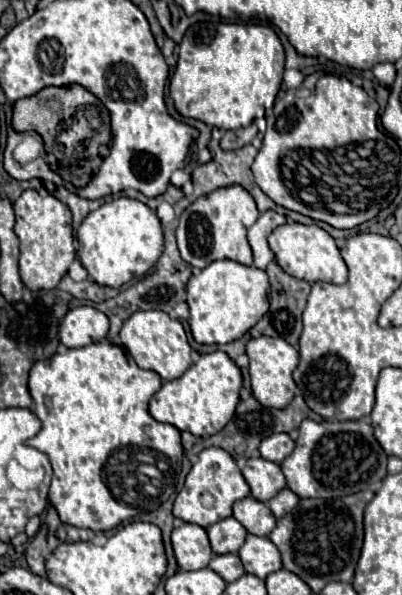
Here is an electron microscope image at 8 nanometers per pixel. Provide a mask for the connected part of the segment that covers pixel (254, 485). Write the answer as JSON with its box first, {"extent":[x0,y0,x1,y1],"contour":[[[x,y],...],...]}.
{"extent":[242,457,286,503],"contour":[[[262,457],[248,459],[246,467],[242,469],[242,475],[250,485],[250,495],[262,503],[268,503],[276,493],[280,493],[286,487],[282,469],[276,463],[266,461]]]}

